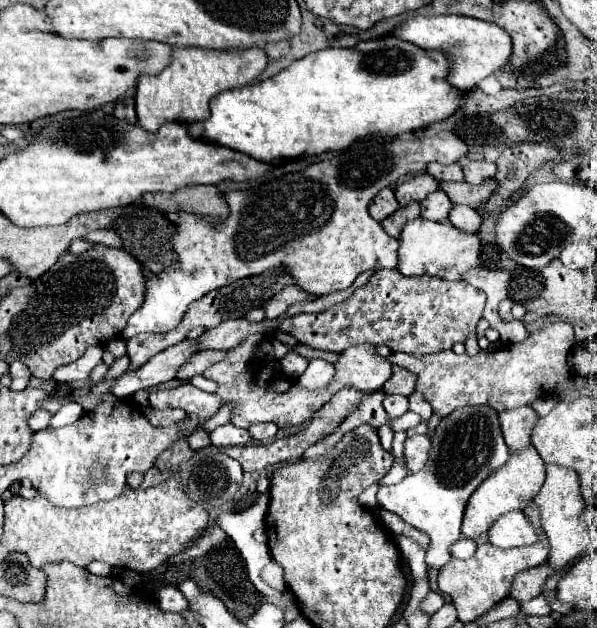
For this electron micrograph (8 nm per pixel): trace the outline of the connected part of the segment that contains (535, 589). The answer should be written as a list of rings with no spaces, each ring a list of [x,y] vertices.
[[[544,562],[540,566],[518,572],[512,582],[512,588],[510,588],[510,598],[514,598],[516,602],[528,602],[528,600],[536,598],[542,592],[546,578],[550,574],[552,574],[550,562]]]

